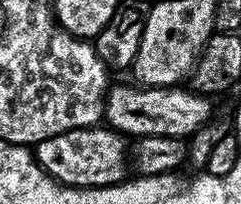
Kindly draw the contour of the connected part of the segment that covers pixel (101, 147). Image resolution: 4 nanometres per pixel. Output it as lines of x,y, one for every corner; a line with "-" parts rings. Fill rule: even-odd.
108,126
76,128
35,145
35,155
41,168
67,188
106,188
126,179
131,168
131,148
126,137

